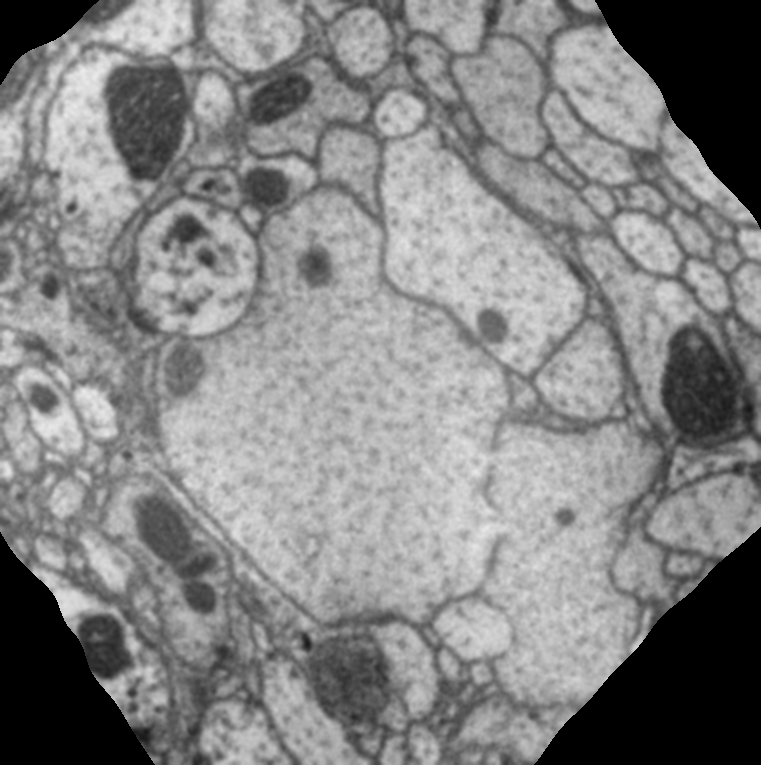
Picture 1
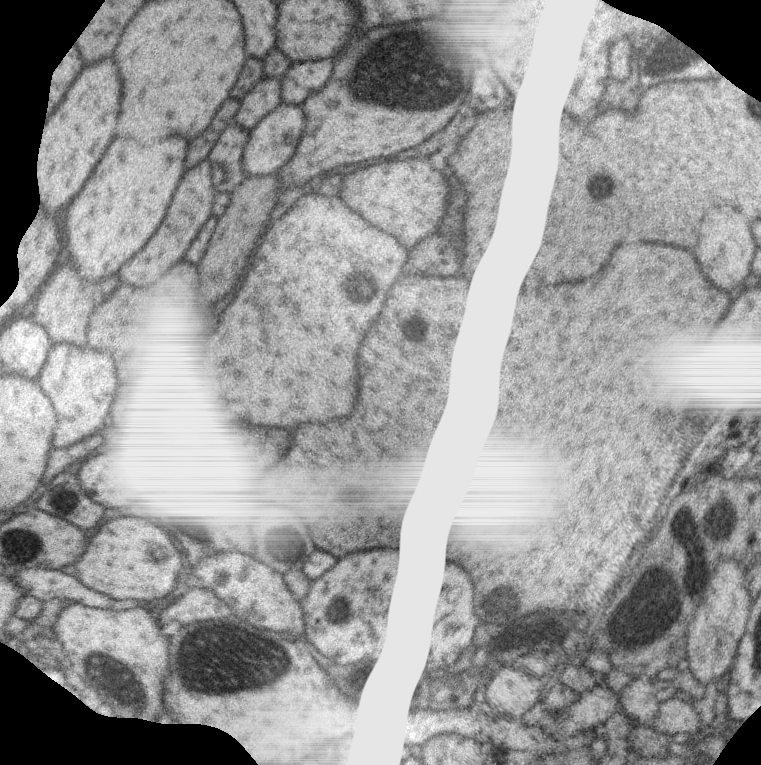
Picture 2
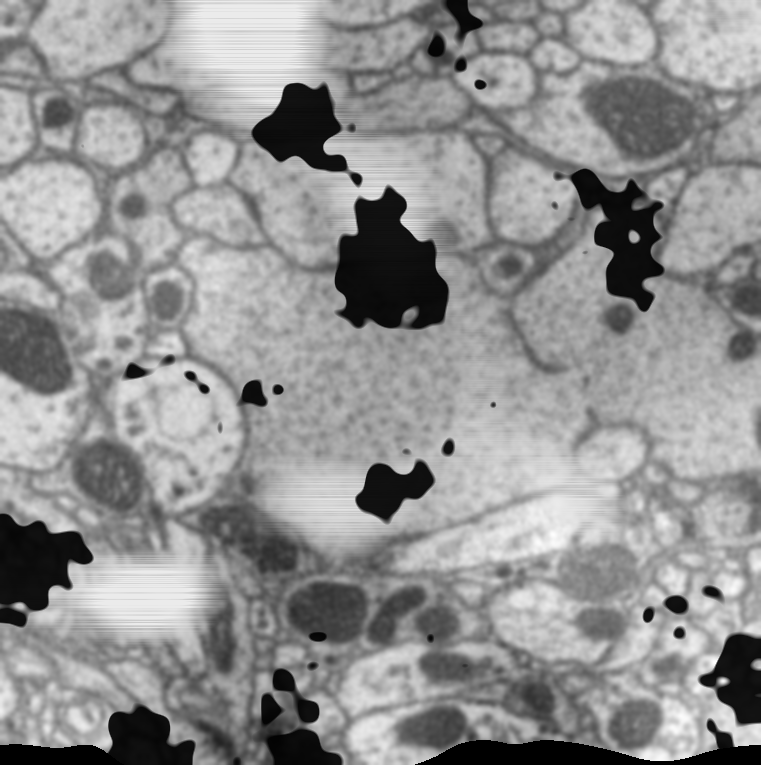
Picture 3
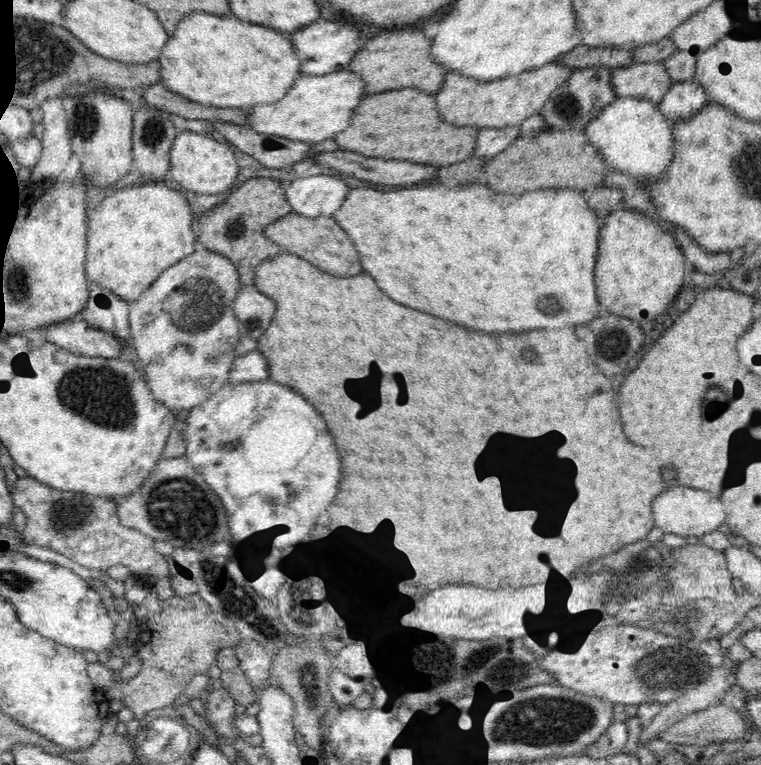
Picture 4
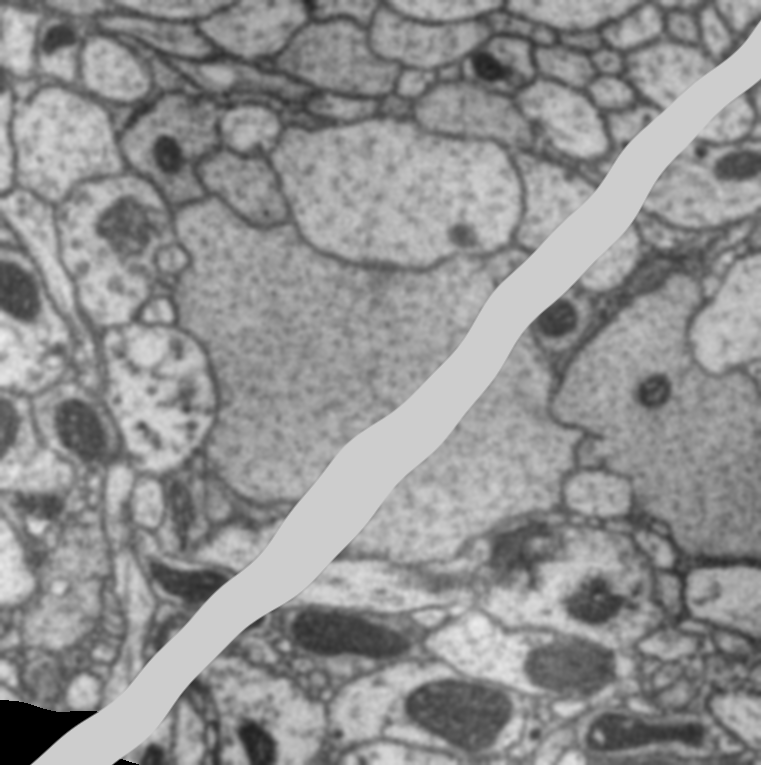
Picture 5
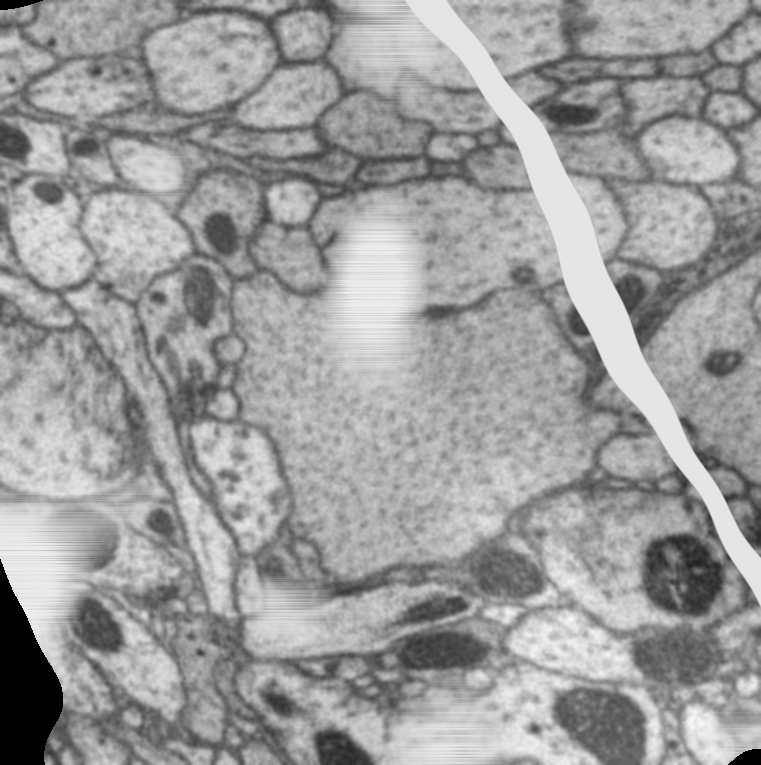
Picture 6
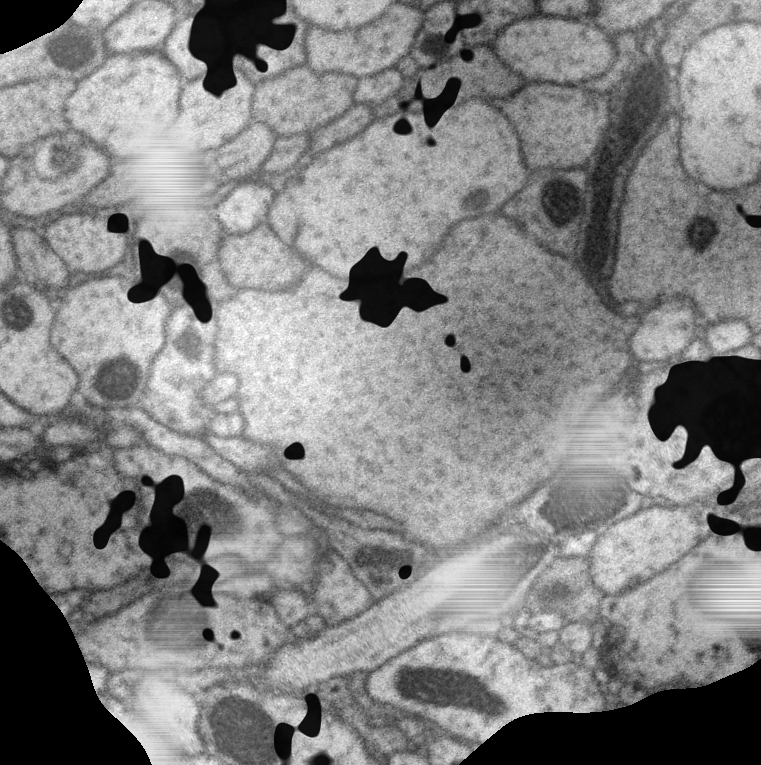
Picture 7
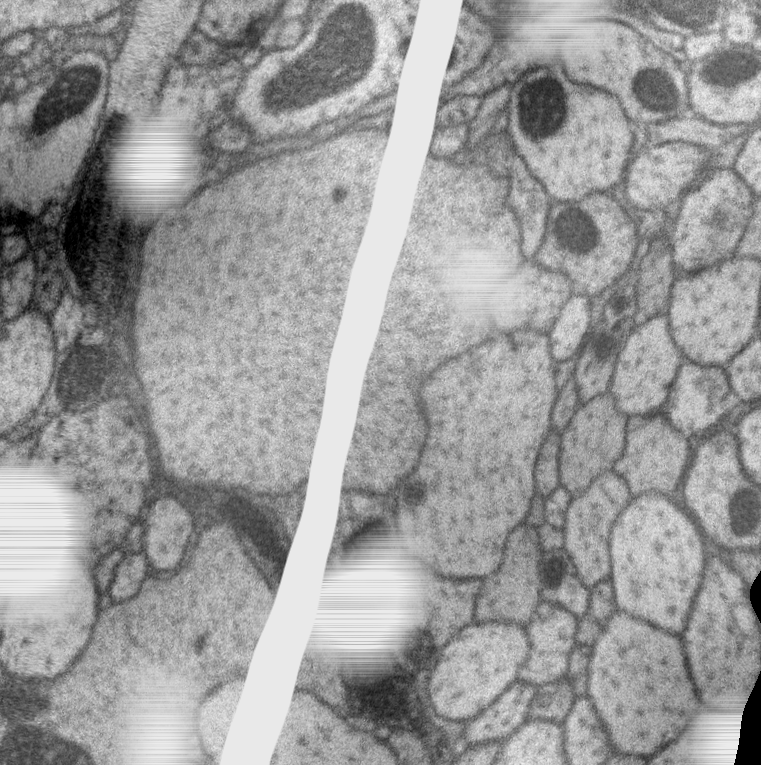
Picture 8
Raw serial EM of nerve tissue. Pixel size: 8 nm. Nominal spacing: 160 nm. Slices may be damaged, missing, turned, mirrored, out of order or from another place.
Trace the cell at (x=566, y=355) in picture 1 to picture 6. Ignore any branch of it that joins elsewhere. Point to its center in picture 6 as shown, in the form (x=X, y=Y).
(x=672, y=230)

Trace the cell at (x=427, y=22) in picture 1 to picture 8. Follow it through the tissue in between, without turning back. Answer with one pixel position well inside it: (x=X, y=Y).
(x=645, y=366)

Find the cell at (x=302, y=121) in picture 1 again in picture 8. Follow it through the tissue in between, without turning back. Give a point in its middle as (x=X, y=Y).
(x=594, y=242)

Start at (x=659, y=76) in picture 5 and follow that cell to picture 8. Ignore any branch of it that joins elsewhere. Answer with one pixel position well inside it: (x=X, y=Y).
(x=531, y=763)

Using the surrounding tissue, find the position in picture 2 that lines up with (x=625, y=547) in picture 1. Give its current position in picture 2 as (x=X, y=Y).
(x=606, y=116)

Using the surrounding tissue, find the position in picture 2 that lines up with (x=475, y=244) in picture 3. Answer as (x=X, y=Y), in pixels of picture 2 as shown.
(x=399, y=265)

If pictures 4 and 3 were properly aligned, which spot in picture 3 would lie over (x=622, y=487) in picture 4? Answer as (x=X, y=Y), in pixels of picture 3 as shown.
(x=523, y=423)

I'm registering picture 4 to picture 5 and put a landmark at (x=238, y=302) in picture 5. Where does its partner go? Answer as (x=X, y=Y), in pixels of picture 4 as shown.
(x=321, y=344)

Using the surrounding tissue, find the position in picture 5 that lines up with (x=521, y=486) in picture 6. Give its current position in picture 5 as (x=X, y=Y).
(x=475, y=496)

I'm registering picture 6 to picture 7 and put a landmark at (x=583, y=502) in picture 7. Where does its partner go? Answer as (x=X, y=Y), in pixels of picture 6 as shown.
(x=490, y=579)

